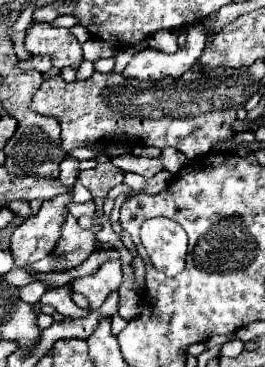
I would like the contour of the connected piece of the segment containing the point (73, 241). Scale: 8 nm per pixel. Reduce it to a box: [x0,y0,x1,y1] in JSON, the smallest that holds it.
[56,215,100,269]

